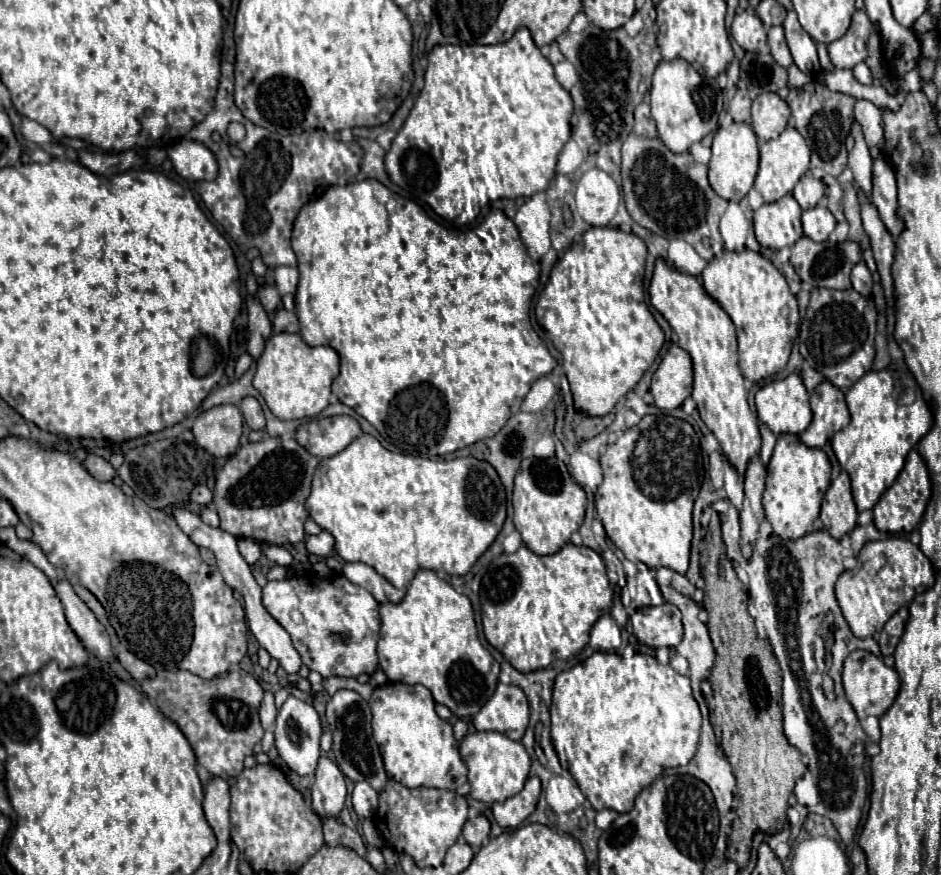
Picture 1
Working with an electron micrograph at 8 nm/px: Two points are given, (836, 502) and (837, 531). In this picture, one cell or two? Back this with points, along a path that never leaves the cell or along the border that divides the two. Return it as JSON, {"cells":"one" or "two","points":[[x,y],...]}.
{"cells":"one","points":[[836,517]]}

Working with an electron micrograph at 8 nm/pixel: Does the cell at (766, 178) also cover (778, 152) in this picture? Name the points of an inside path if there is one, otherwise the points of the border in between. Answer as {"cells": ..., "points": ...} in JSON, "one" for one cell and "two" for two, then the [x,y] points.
{"cells":"one","points":[[764,166]]}

